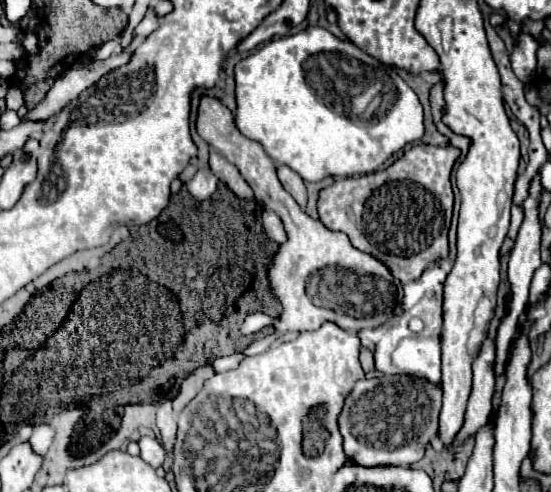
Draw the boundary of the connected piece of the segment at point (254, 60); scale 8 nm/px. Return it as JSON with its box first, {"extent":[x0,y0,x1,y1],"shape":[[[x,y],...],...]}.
{"extent":[233,27,425,181],"shape":[[[307,27],[307,29],[303,29],[303,31],[295,33],[295,35],[273,39],[273,41],[265,43],[261,49],[257,49],[255,53],[247,55],[245,59],[241,59],[235,65],[235,101],[237,101],[237,109],[235,109],[233,115],[235,115],[237,129],[245,137],[259,141],[265,147],[267,155],[275,163],[287,165],[303,181],[323,181],[325,177],[353,177],[353,175],[373,173],[389,157],[393,157],[397,151],[401,151],[405,145],[419,141],[423,137],[423,133],[425,133],[425,129],[423,129],[423,107],[421,107],[417,95],[413,93],[413,89],[401,79],[401,75],[395,69],[389,69],[389,67],[381,65],[381,61],[369,57],[365,51],[355,47],[351,41],[343,41],[343,39],[335,37],[331,31],[327,31],[323,27]]]}

